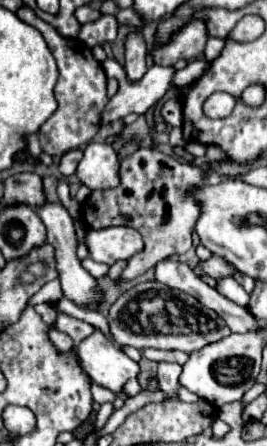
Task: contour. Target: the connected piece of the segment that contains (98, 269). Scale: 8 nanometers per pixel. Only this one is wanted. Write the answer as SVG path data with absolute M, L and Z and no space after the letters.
M92 258L82 260L82 266L84 266L94 278L100 278L100 276L106 276L106 274L108 274L108 266L106 266L106 264L100 264L100 262L94 262Z

